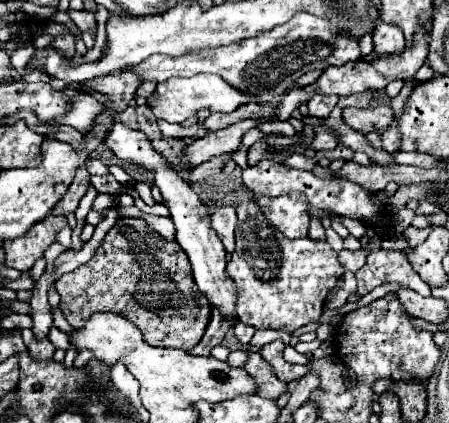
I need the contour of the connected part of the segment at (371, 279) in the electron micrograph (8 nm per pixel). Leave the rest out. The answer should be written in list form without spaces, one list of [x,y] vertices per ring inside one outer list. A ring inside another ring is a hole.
[[[372,250],[366,256],[366,264],[356,272],[356,280],[360,296],[386,282],[404,284],[422,296],[430,294],[430,286],[420,280],[404,252],[398,250]]]

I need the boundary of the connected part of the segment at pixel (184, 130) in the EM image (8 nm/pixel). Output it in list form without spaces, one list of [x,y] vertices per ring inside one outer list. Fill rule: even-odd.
[[[158,120],[157,121],[158,126],[164,134],[164,136],[170,138],[183,138],[183,137],[189,137],[194,138],[196,136],[196,133],[199,129],[198,125],[192,125],[190,127],[183,127],[180,124],[177,123],[169,123],[165,120]]]

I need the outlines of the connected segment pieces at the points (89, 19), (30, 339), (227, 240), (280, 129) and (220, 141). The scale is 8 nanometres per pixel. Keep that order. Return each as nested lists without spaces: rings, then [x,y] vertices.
[[[70,10],[68,12],[70,14],[70,18],[72,18],[72,22],[76,24],[76,26],[80,26],[80,32],[96,32],[96,18],[94,18],[94,14],[92,12],[76,12],[76,10]]]
[[[22,329],[20,333],[22,334],[24,344],[26,344],[26,348],[28,348],[28,352],[30,352],[32,358],[36,358],[36,360],[48,360],[48,358],[52,358],[54,346],[52,346],[52,342],[50,342],[48,338],[36,340],[36,336],[33,335],[30,329]]]
[[[222,206],[212,214],[212,228],[224,244],[228,254],[234,252],[234,228],[236,228],[236,210],[232,206]]]
[[[270,121],[270,124],[258,126],[264,134],[276,134],[276,136],[293,136],[295,130],[289,121]]]
[[[242,120],[238,124],[232,124],[224,130],[218,130],[218,132],[212,132],[212,134],[206,134],[204,138],[196,138],[186,150],[184,150],[184,156],[180,158],[180,162],[188,168],[192,166],[198,166],[202,162],[208,162],[212,160],[214,156],[220,156],[220,154],[232,154],[238,150],[240,142],[242,142],[242,136],[258,126],[258,122],[266,122],[266,120]]]

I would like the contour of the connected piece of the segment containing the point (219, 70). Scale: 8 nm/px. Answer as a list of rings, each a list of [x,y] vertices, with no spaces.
[[[298,12],[290,22],[276,26],[272,32],[264,32],[228,46],[188,52],[188,56],[174,58],[156,54],[138,66],[132,66],[132,70],[142,74],[144,80],[156,82],[164,82],[172,76],[194,76],[200,72],[210,72],[222,76],[224,80],[228,80],[228,84],[240,88],[240,92],[256,92],[256,96],[260,96],[260,100],[254,100],[256,104],[274,104],[274,100],[286,94],[302,74],[316,68],[342,66],[358,58],[358,42],[344,34],[330,34],[330,20],[312,16],[308,12]]]

